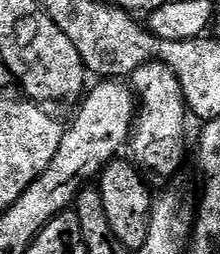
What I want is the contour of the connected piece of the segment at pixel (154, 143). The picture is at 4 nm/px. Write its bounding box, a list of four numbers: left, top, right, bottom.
[128,63,188,179]

